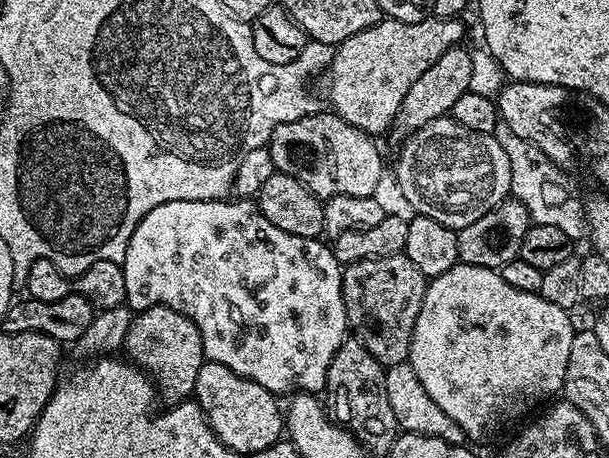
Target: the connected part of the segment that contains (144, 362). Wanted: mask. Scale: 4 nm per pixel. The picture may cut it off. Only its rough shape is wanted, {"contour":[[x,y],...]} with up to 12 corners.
{"contour":[[138,312],[126,358],[171,405],[194,392],[205,362],[189,317]]}

